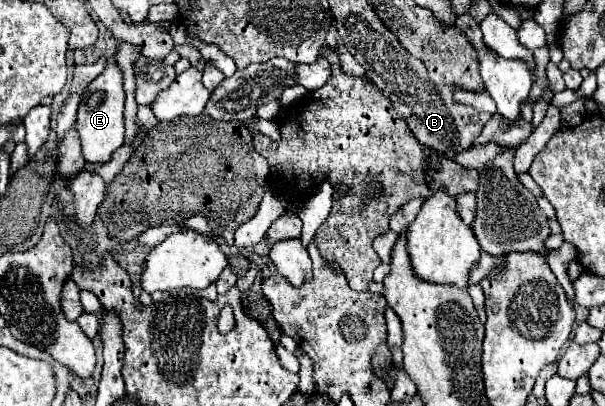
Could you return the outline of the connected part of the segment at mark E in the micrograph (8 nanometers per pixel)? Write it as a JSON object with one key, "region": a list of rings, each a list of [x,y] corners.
{"region":[[[113,62],[107,64],[101,76],[97,76],[87,90],[81,96],[79,112],[77,112],[77,122],[75,128],[81,136],[83,144],[83,156],[85,162],[97,164],[97,162],[107,162],[111,154],[123,144],[125,136],[125,126],[123,126],[123,108],[125,108],[125,90],[123,90],[123,72],[121,68]]]}

